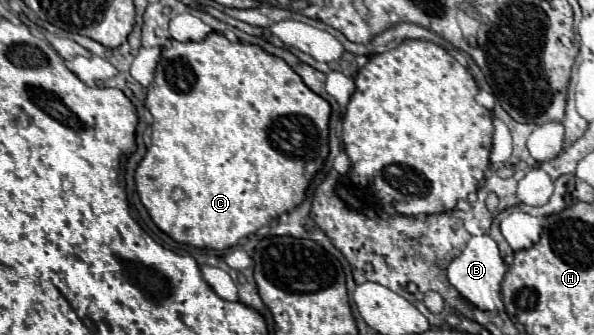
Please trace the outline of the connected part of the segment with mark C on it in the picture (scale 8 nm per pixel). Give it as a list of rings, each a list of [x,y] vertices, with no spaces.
[[[214,31],[202,41],[186,41],[186,43],[170,41],[170,47],[162,49],[154,85],[148,89],[148,95],[146,95],[146,107],[154,117],[152,143],[144,155],[144,159],[138,163],[138,169],[134,175],[136,189],[138,189],[142,205],[150,213],[152,221],[174,241],[186,243],[192,247],[224,251],[228,247],[234,247],[240,239],[256,233],[260,227],[270,225],[282,213],[290,213],[306,199],[306,189],[308,189],[310,181],[322,169],[322,165],[328,157],[328,119],[330,119],[328,101],[322,99],[320,95],[316,95],[314,91],[310,91],[304,85],[304,81],[300,79],[300,75],[296,71],[292,71],[292,67],[286,65],[286,61],[282,61],[280,57],[266,53],[258,45],[240,43],[240,41],[232,43],[224,35],[214,33]]]

